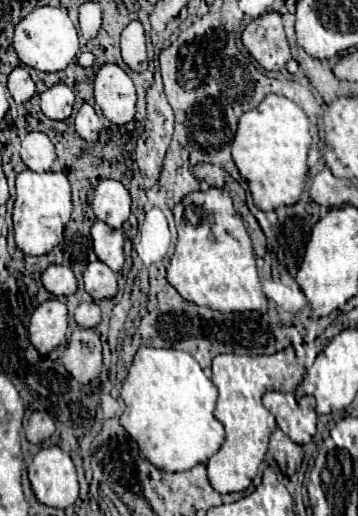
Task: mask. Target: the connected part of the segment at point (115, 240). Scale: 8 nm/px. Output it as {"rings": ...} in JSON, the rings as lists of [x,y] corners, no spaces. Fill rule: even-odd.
{"rings":[[[95,221],[95,225],[91,227],[91,237],[93,237],[95,255],[107,267],[111,267],[117,273],[125,263],[125,257],[123,257],[123,233],[109,227],[103,221]]]}

